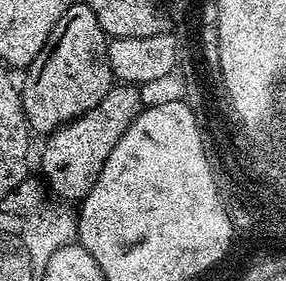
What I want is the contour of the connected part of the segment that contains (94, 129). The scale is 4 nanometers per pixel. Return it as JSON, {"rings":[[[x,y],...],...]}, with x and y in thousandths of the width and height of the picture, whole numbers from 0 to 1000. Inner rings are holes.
{"rings":[[[427,295],[406,299],[339,381],[325,381],[297,409],[262,431],[217,445],[161,491],[164,520],[150,530],[150,616],[175,683],[210,719],[276,722],[325,665],[353,594],[367,594],[367,566],[409,523],[423,480],[451,466],[465,423],[493,395],[483,313]]]}

